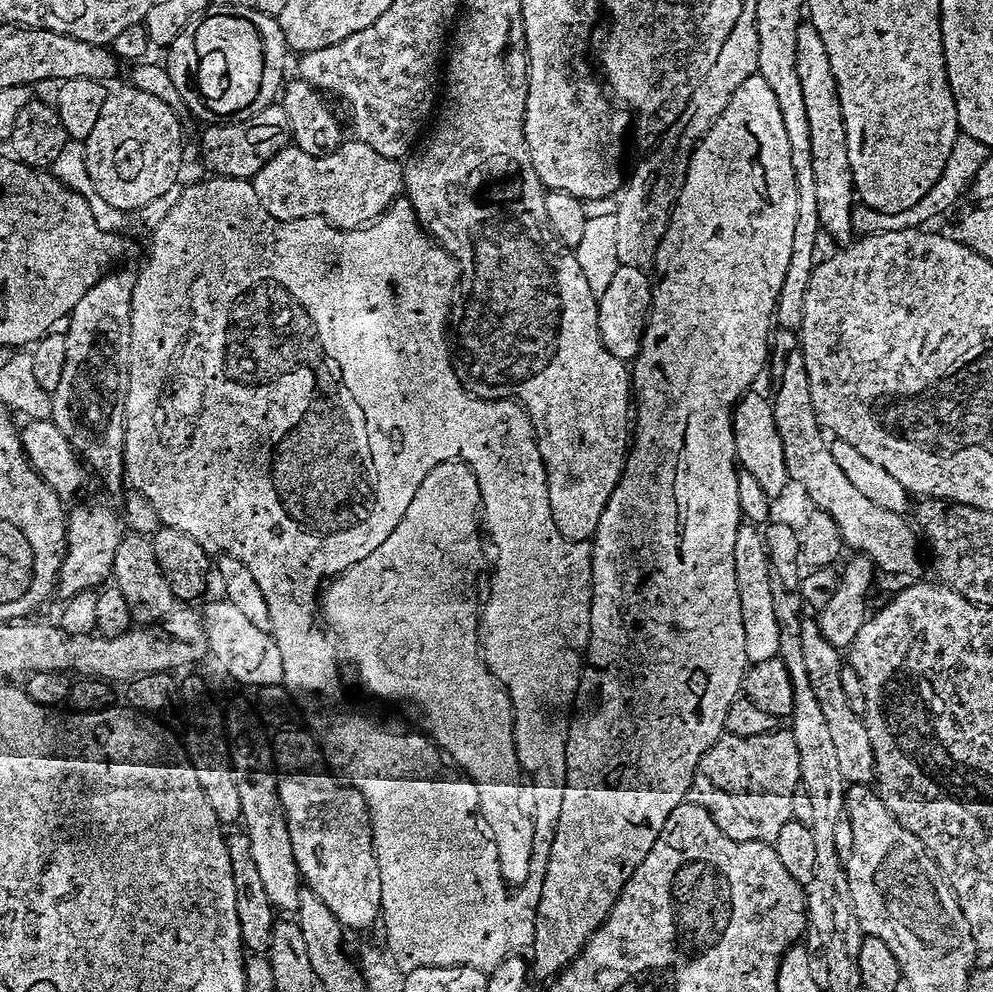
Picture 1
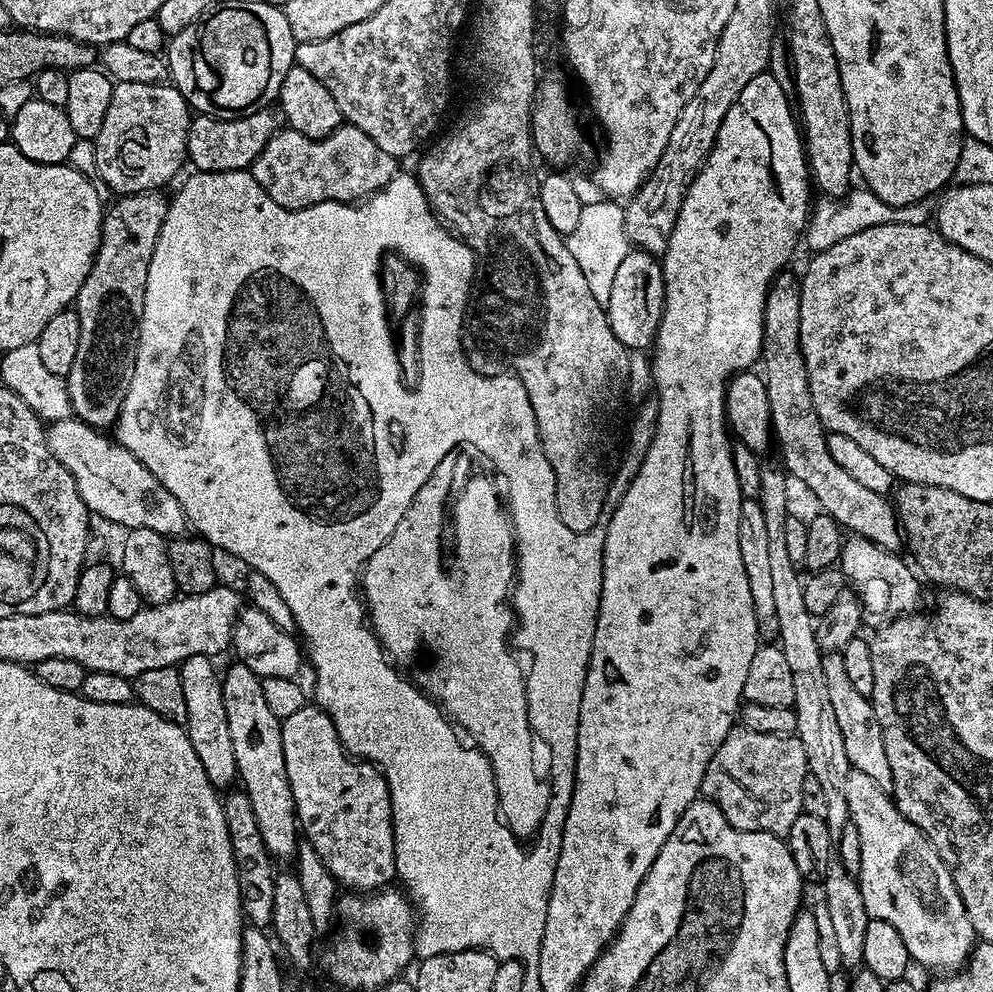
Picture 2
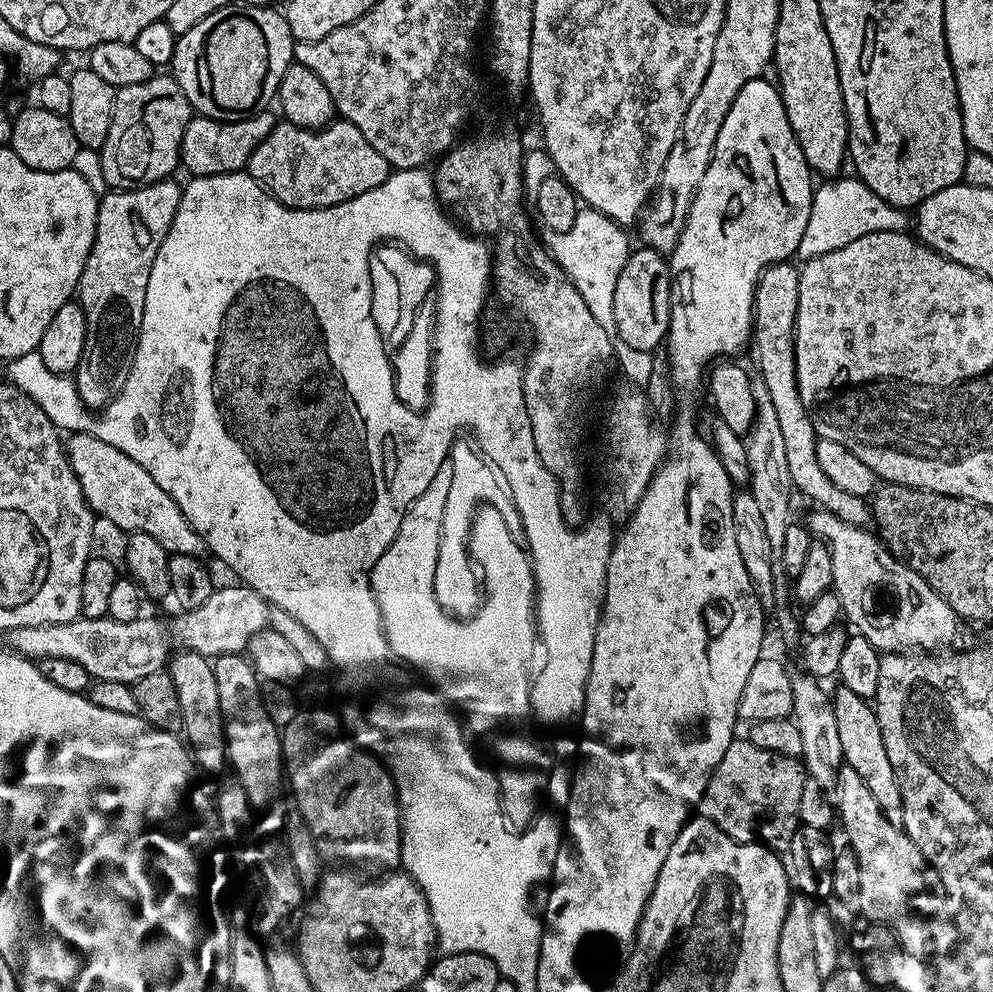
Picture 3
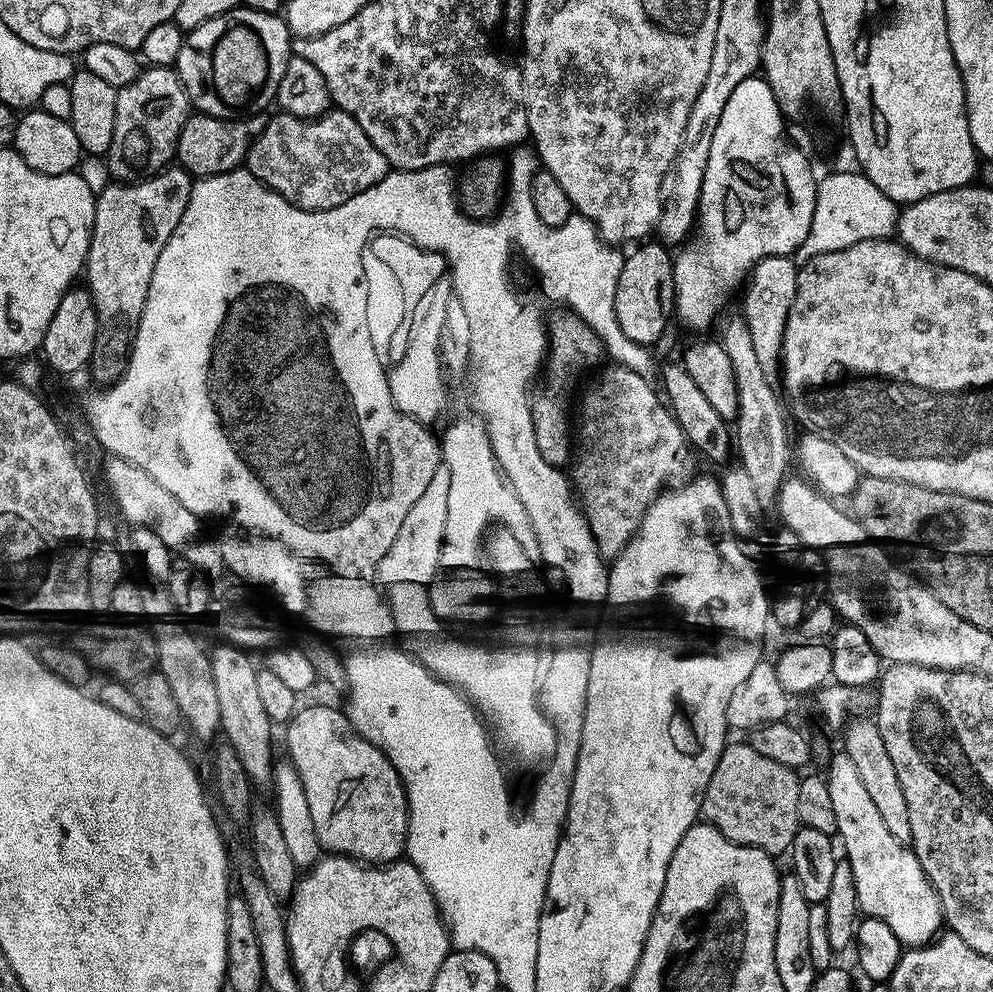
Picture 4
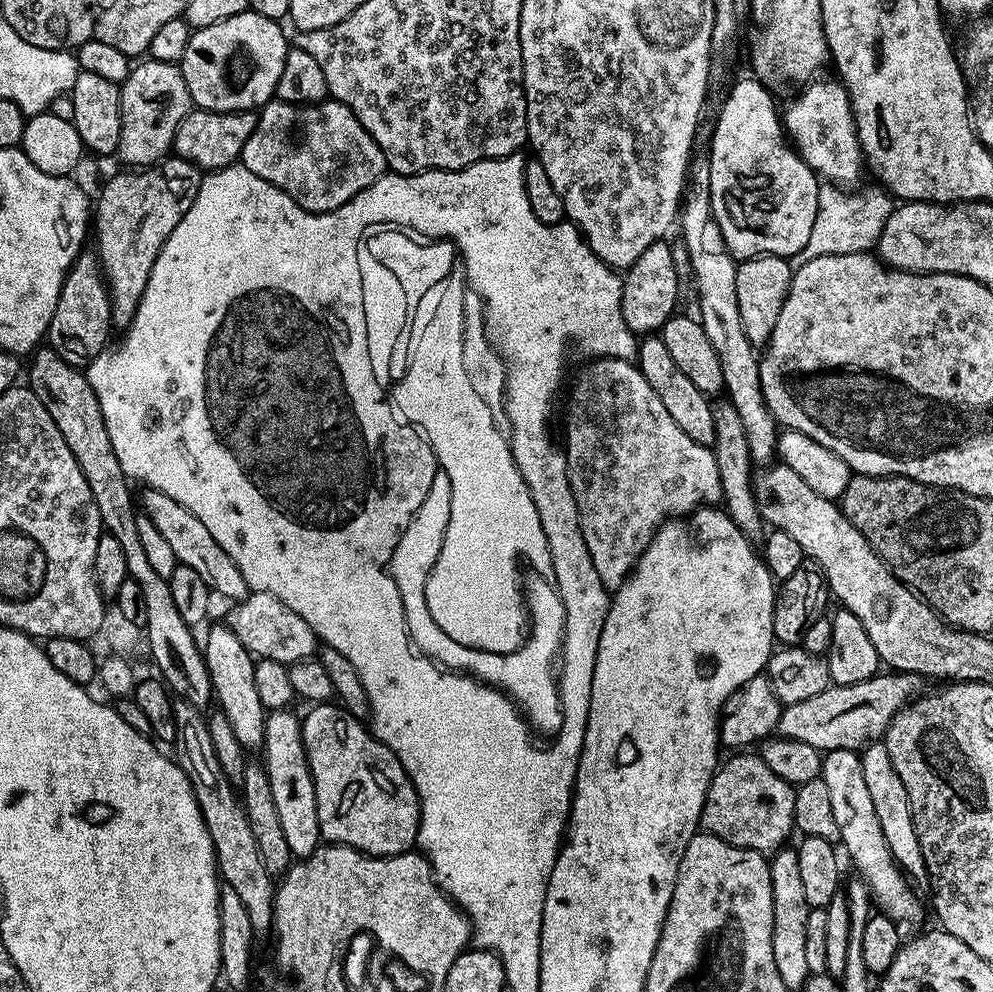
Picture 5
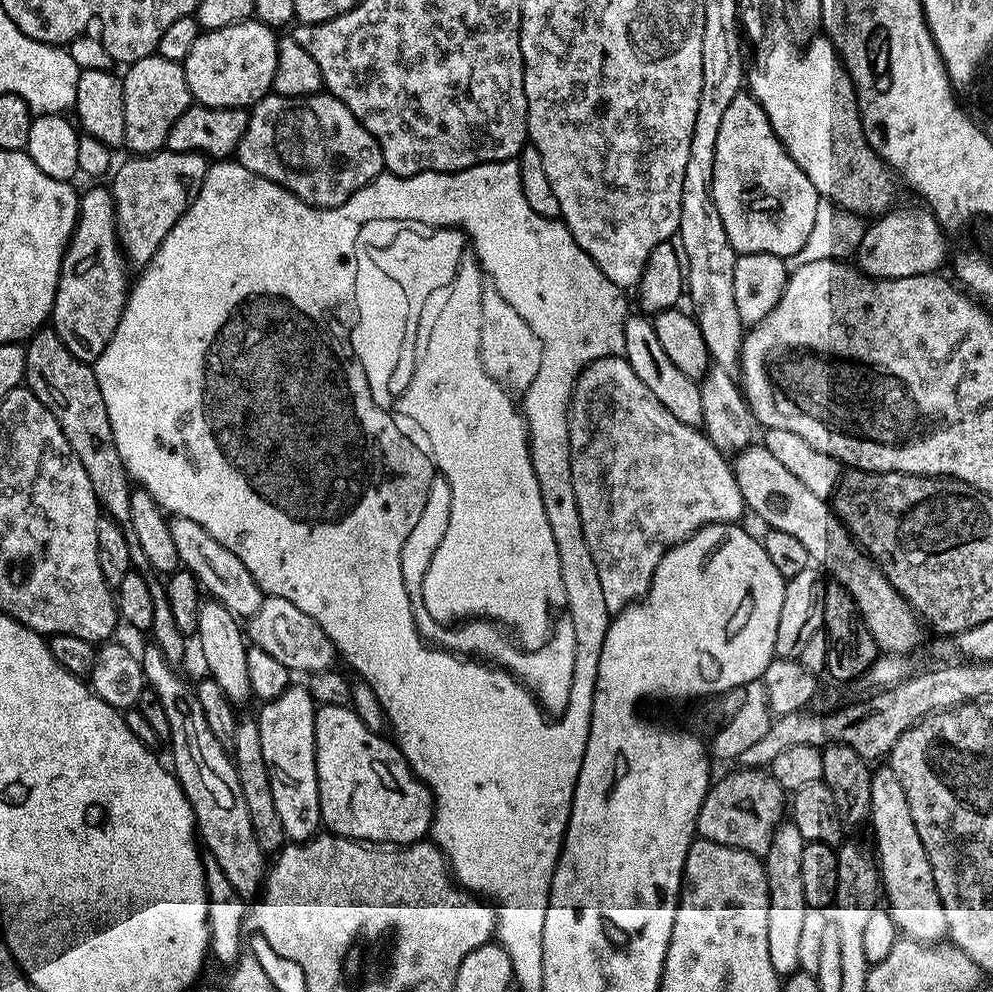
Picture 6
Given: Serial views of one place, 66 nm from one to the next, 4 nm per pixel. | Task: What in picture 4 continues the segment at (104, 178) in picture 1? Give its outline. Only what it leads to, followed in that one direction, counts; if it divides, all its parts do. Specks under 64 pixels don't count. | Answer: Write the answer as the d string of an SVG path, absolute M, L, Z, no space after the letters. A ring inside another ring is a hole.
M145 67L140 75L116 94L114 138L106 157L108 171L117 181L135 182L155 176L173 163L178 134L190 115L184 83L172 68Z

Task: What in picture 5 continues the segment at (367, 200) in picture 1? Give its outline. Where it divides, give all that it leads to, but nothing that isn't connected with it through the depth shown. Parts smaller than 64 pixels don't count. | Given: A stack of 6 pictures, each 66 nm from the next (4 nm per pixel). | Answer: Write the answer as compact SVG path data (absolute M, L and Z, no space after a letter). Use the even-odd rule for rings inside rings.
M331 98L318 104L288 104L284 100L277 99L265 104L263 108L259 109L254 134L250 134L250 138L246 138L246 146L240 151L239 163L243 164L246 170L250 170L250 174L258 174L258 178L278 186L278 190L282 190L293 202L302 206L308 212L332 212L336 208L340 208L346 202L354 199L359 192L366 190L386 172L383 150L376 145L374 138L370 138L370 134L366 134L362 122L358 122L358 118L354 118L352 111L345 104L340 104Z

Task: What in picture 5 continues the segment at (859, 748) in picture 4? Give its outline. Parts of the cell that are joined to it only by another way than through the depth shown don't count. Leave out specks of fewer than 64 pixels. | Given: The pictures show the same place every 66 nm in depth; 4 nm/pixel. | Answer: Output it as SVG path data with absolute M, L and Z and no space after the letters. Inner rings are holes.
M873 742L860 752L860 761L866 786L870 789L870 799L874 801L874 810L878 814L878 826L882 828L882 838L886 838L886 846L890 848L894 862L905 876L913 881L923 881L928 871L922 858L922 846L918 846L918 834L914 830L906 786L902 786L902 778L898 778L898 770L894 770L894 762L890 762L888 748L883 742Z

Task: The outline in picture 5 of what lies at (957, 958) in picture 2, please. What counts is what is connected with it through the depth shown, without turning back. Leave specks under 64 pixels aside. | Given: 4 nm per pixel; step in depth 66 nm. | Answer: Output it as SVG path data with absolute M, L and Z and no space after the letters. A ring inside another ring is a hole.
M839 748L825 752L822 756L820 776L830 786L830 806L834 809L834 819L840 831L839 843L844 844L850 859L856 863L859 875L871 893L875 907L892 920L916 920L920 916L920 900L911 888L909 877L901 872L894 862L886 838L882 838L882 828L878 826L878 814L874 810L874 801L870 799L870 789L862 774L860 752L850 748Z

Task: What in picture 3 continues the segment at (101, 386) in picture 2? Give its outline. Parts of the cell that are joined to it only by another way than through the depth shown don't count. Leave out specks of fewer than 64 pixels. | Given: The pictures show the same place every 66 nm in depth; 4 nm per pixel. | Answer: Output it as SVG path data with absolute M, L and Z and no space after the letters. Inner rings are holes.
M169 178L141 188L108 190L103 193L105 196L101 200L99 197L95 205L94 242L86 258L78 289L78 303L85 316L85 346L74 371L74 381L85 409L107 408L108 403L122 390L122 386L126 386L126 378L136 357L136 342L140 339L146 306L146 286L150 282L152 263L174 222L174 214L178 214L182 188L174 181L175 179Z

